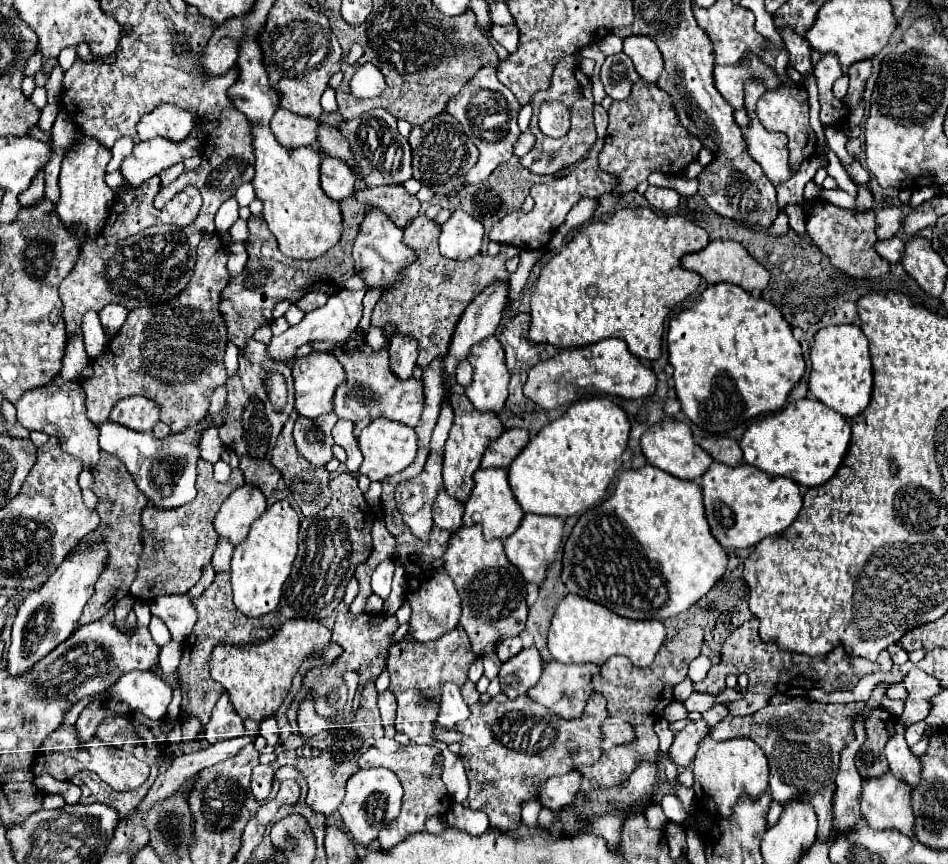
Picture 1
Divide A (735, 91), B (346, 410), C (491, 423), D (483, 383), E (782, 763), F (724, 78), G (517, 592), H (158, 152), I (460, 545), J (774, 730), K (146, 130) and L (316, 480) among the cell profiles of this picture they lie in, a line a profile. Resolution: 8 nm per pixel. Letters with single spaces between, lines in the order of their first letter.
A F
B
C
D
E J
G I
H
K
L

